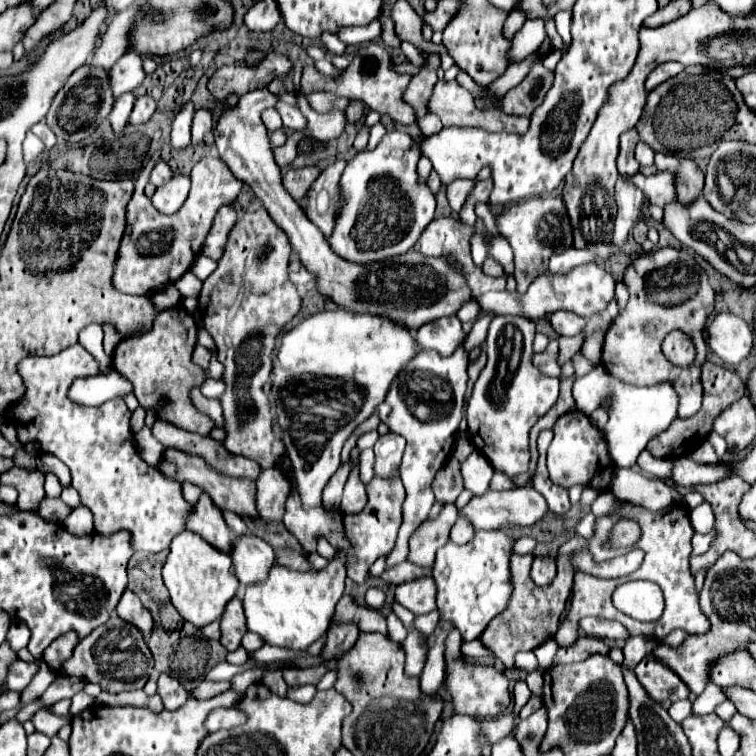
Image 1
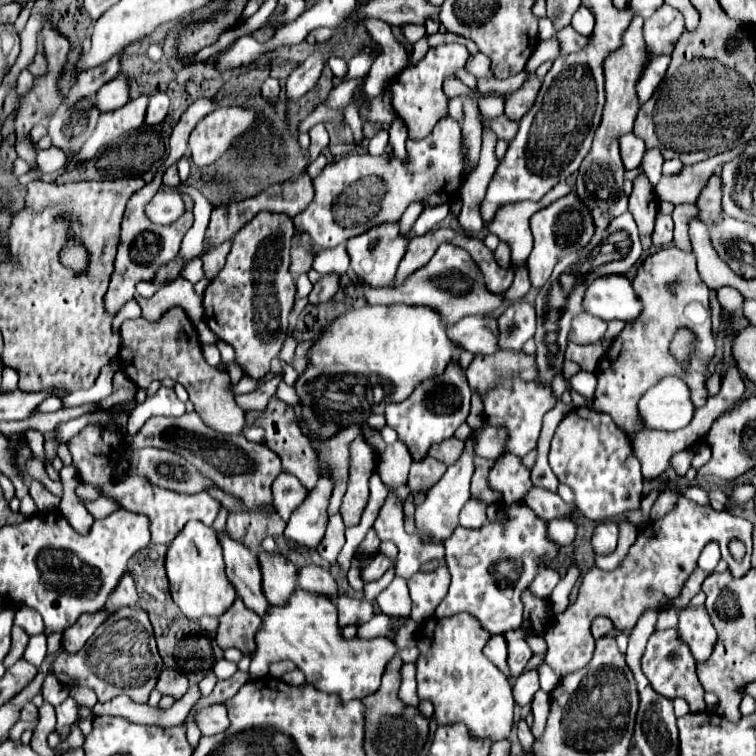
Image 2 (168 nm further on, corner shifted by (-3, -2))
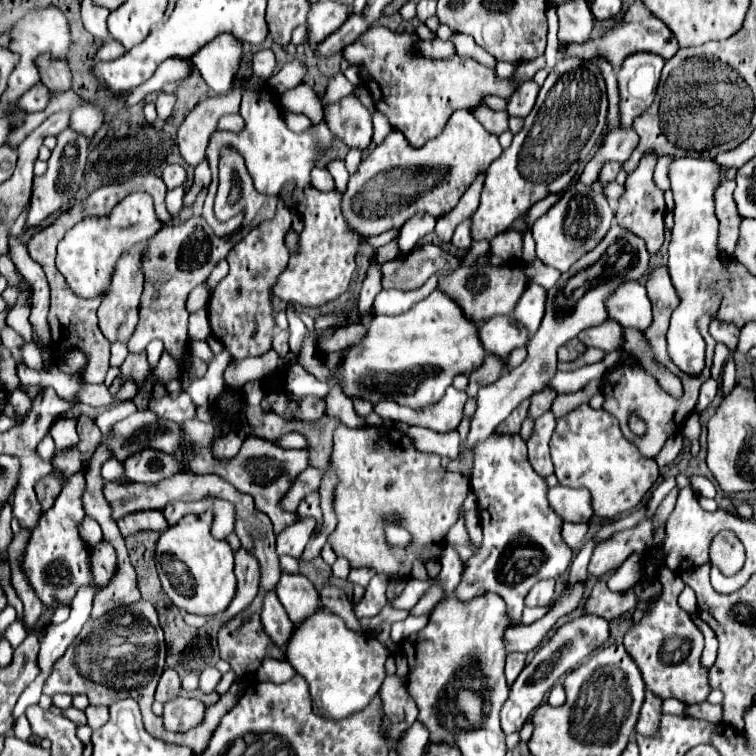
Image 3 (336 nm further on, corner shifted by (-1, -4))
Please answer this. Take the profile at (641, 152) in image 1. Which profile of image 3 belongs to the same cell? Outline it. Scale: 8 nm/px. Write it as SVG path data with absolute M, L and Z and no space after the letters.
M661 156L657 158L657 166L655 166L655 174L653 174L653 182L657 188L661 190L669 190L669 180L667 180L667 166L669 166L671 158L669 156Z

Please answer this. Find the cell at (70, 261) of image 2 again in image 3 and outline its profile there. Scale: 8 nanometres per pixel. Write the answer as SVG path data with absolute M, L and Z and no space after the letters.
M135 192L123 198L107 218L85 218L75 224L57 246L57 270L65 276L69 288L81 298L103 296L109 288L113 266L119 256L135 244L143 244L161 230L161 222L155 214L153 200L145 192Z

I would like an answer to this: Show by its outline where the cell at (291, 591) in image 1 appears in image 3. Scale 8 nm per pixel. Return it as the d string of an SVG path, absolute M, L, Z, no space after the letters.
M317 608L293 628L285 644L285 654L297 674L307 680L313 698L313 712L323 718L341 720L353 712L363 710L379 692L387 676L387 648L375 636L349 630L339 616L325 612L325 608Z

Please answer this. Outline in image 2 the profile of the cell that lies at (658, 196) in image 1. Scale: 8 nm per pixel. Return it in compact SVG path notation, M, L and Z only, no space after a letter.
M737 146L735 150L711 156L699 164L693 166L685 166L683 174L677 174L675 178L661 178L659 186L655 186L655 194L659 200L669 200L673 204L679 202L695 202L701 194L701 190L707 186L709 178L723 168L723 164L731 162L733 158L737 158L739 154L743 154L743 146Z

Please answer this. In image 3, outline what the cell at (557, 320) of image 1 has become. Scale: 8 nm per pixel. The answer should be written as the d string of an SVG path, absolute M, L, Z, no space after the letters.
M605 320L605 324L599 324L581 332L579 340L585 346L595 346L605 352L613 352L621 346L621 326L613 320Z

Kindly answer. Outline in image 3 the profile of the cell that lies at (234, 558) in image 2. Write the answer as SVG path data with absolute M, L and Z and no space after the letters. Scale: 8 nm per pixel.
M267 592L263 598L263 610L261 610L261 622L265 632L273 638L273 642L283 650L285 642L291 636L293 622L289 622L285 608L277 600L275 592Z

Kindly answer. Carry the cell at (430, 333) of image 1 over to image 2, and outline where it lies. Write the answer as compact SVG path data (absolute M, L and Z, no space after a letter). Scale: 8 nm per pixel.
M467 316L449 326L447 332L453 342L459 342L459 346L471 354L495 354L499 350L499 326L495 316Z

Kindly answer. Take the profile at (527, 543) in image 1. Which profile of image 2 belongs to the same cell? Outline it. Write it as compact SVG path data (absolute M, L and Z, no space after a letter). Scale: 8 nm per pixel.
M551 520L549 522L549 538L559 546L569 546L577 536L577 524L573 520Z

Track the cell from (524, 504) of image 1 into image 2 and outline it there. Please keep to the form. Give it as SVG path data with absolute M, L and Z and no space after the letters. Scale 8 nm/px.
M533 488L529 490L525 502L531 506L531 510L535 510L535 514L539 514L539 518L573 518L575 514L575 506L567 504L561 500L559 494L543 490L543 488Z

